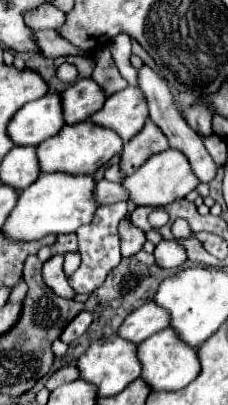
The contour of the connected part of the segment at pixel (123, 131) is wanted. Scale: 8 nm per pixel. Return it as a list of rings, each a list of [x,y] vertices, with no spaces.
[[[126,87],[124,91],[110,95],[102,105],[102,109],[90,117],[90,121],[114,129],[126,143],[144,127],[146,117],[148,117],[148,107],[140,89]]]

